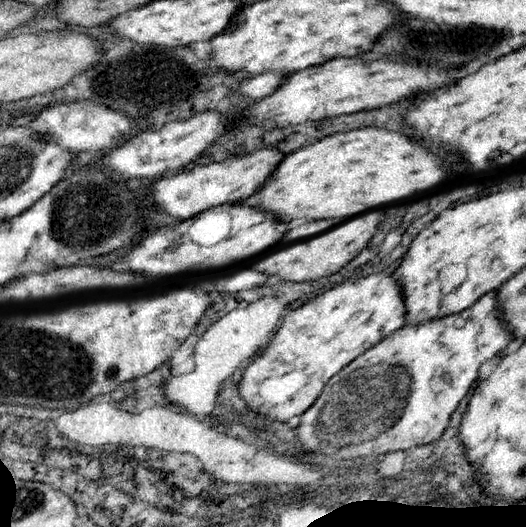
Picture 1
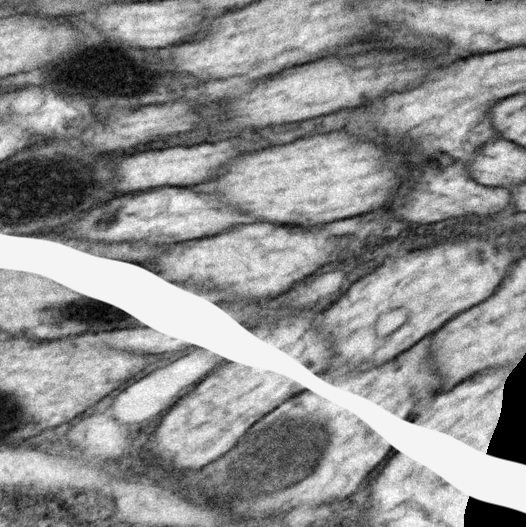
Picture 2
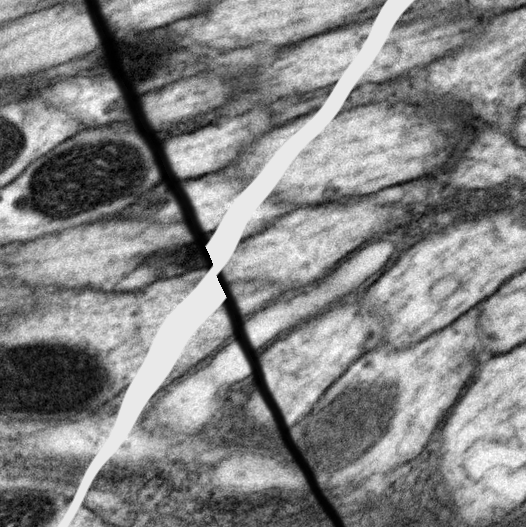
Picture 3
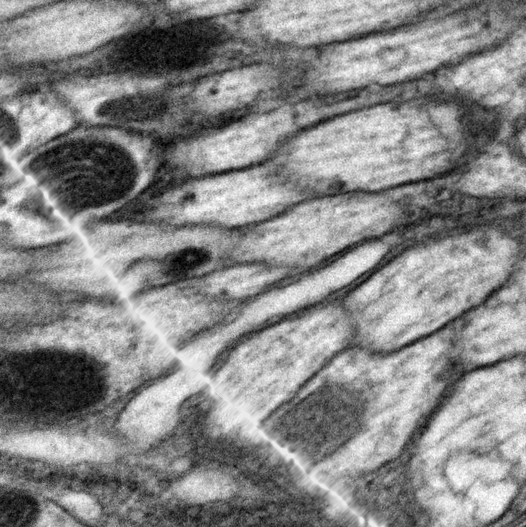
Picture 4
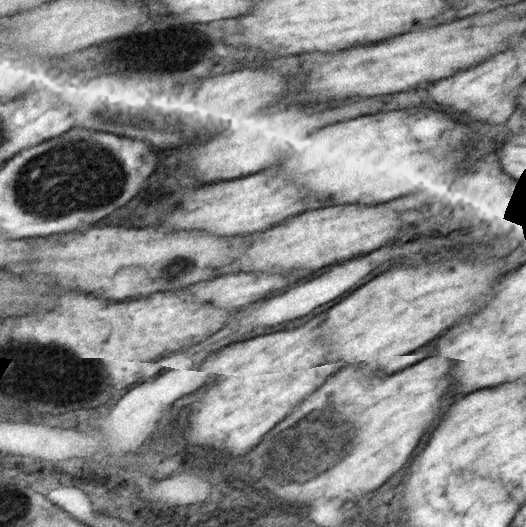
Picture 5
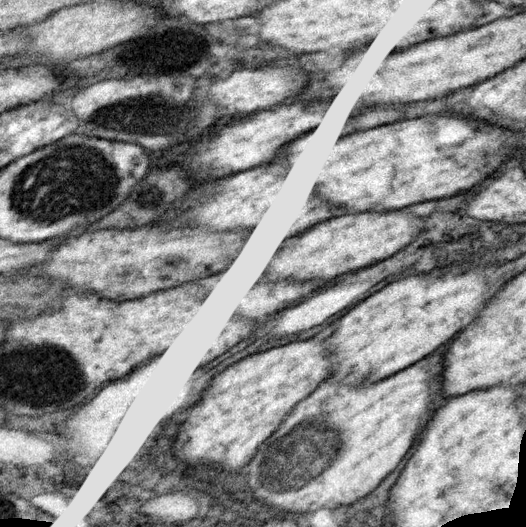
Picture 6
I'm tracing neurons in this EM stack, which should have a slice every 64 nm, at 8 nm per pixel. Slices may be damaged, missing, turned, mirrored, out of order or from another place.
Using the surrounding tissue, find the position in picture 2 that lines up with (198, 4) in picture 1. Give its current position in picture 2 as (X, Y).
(150, 11)

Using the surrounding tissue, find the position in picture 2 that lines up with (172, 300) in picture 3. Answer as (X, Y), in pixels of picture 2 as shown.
(101, 355)

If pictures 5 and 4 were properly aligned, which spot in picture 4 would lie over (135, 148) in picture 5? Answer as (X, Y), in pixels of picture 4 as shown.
(144, 141)

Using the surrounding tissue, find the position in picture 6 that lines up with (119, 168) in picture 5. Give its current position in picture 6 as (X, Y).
(112, 172)

